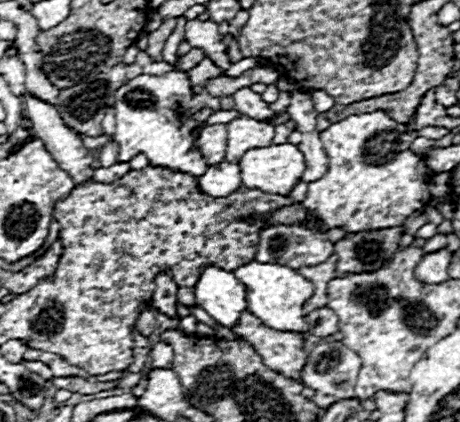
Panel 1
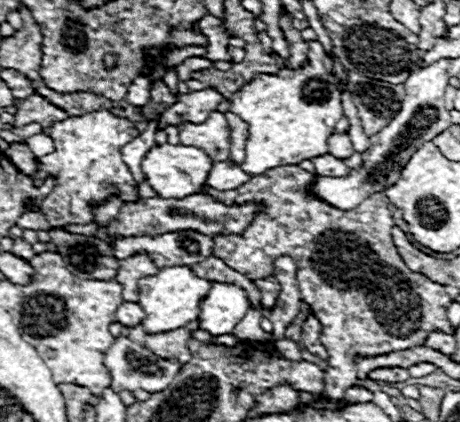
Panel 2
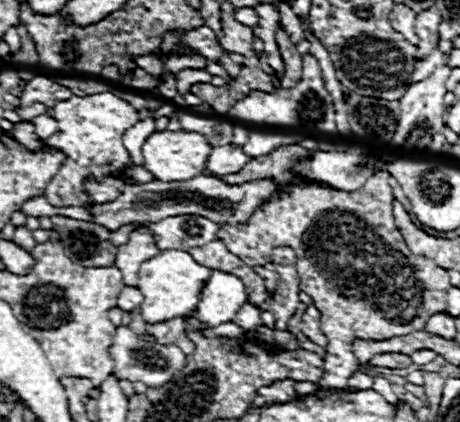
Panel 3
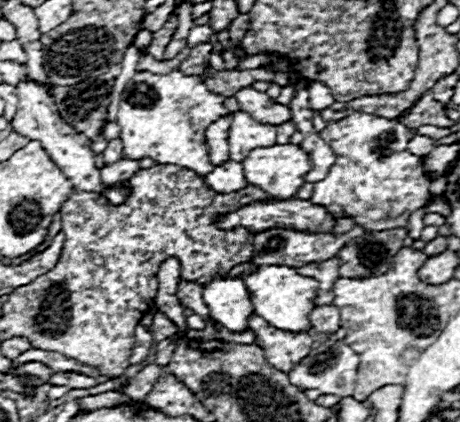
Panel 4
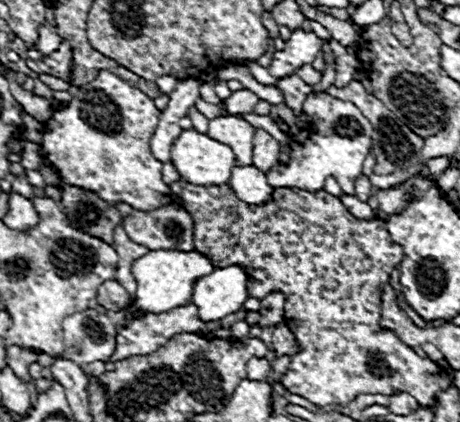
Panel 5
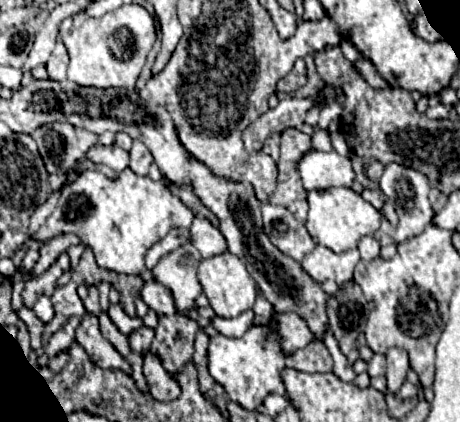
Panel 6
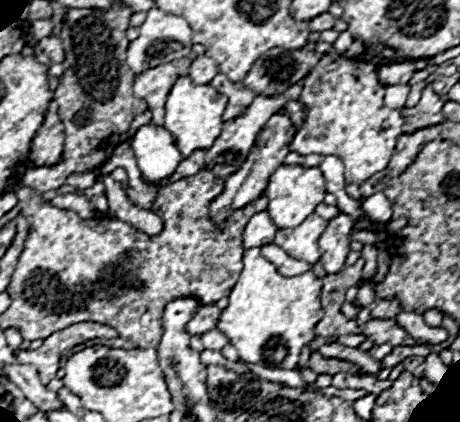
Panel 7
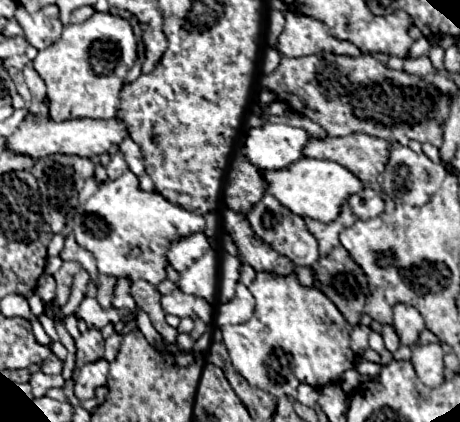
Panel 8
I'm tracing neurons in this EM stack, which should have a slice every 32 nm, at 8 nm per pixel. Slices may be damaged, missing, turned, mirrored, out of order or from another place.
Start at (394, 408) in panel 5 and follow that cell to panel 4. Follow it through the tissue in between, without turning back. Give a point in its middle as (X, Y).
(14, 346)

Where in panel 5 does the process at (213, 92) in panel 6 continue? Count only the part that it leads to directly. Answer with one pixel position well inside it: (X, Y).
(333, 267)

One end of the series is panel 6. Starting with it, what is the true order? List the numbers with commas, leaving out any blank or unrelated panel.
6, 3, 2, 7, 4, 8, 1, 5

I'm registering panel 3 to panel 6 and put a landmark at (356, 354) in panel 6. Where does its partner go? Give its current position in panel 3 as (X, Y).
(44, 228)

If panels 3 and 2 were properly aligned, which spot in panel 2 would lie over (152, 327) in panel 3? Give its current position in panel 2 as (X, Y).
(150, 338)

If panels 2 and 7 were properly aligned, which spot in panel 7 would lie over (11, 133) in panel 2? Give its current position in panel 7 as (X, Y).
(422, 80)

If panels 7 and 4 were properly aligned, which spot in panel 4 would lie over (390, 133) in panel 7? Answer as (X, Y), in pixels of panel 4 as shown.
(386, 128)

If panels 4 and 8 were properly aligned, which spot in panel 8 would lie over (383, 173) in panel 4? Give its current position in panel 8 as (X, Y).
(299, 348)

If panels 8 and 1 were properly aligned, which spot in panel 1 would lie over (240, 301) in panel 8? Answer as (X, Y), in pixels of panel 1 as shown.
(314, 167)

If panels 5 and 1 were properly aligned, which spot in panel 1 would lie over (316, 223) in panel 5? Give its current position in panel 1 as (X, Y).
(143, 200)

